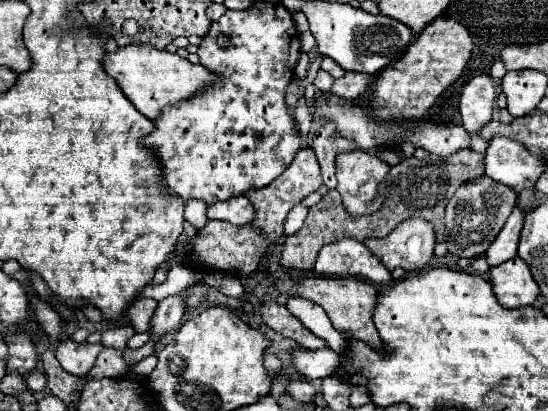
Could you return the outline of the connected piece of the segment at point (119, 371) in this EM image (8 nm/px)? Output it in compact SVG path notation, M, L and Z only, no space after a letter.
M102 348L102 352L96 358L96 364L88 372L92 378L120 378L128 366L122 360L122 352L114 348Z

